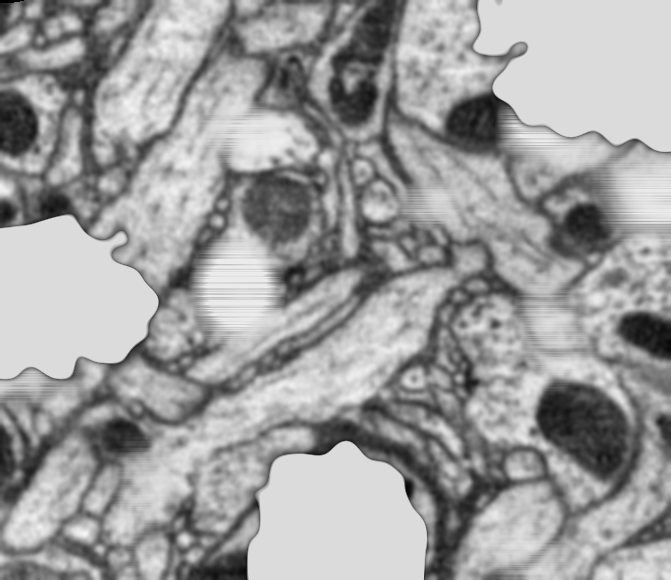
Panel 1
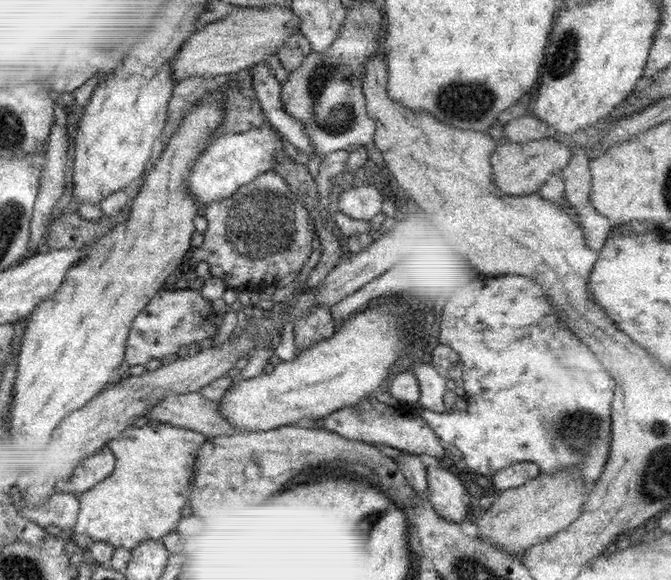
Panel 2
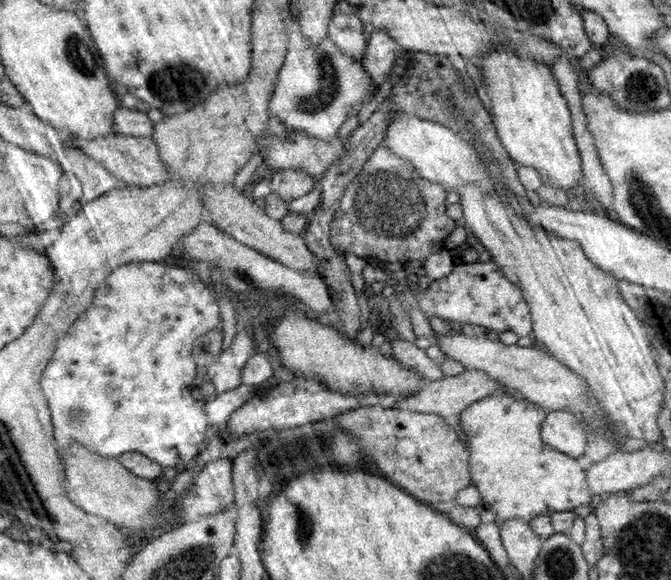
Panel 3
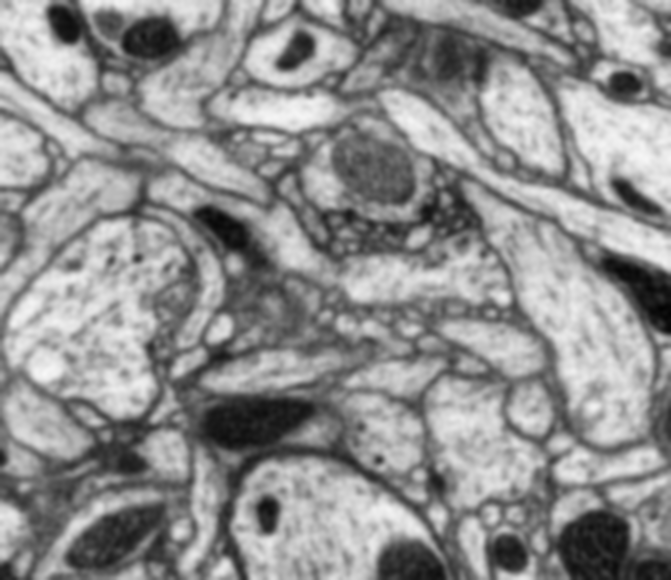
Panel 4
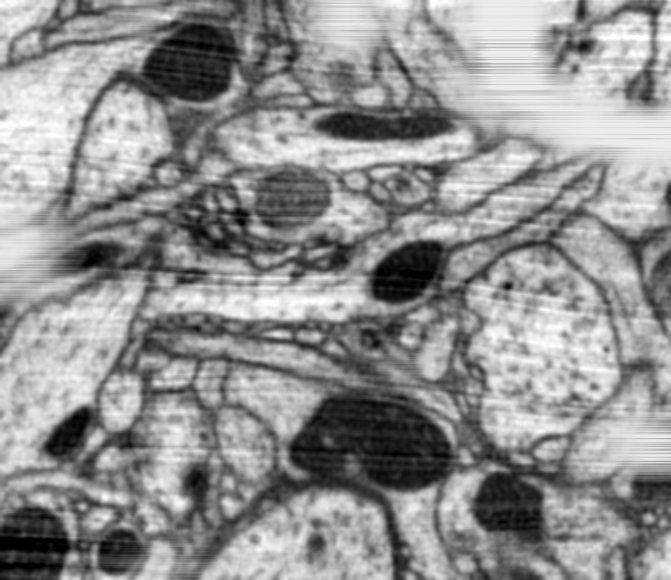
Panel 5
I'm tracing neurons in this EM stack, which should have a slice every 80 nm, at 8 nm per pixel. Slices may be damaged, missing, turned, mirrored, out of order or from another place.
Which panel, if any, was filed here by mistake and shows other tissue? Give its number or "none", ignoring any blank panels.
none

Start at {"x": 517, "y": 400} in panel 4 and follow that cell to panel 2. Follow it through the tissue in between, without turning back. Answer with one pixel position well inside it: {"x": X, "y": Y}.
{"x": 94, "y": 469}

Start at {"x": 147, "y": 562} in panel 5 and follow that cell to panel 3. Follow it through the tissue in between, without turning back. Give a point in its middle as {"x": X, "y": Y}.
{"x": 521, "y": 545}

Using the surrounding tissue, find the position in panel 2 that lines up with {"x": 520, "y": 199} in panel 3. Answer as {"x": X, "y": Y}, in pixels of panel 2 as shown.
{"x": 128, "y": 229}

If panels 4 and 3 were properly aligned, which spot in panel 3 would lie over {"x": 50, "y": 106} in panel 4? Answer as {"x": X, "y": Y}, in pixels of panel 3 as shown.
{"x": 71, "y": 147}

